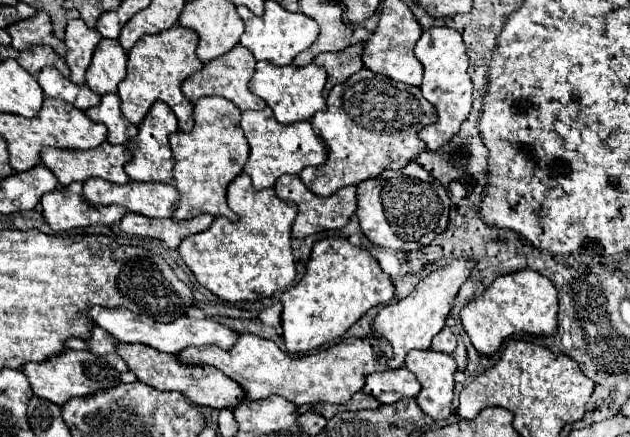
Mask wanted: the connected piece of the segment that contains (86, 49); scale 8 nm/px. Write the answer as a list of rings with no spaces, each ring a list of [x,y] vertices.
[[[83,19],[69,21],[65,27],[65,45],[67,55],[65,63],[71,69],[71,81],[73,83],[85,83],[85,71],[91,63],[91,55],[101,41],[101,35],[97,29],[89,29]]]

